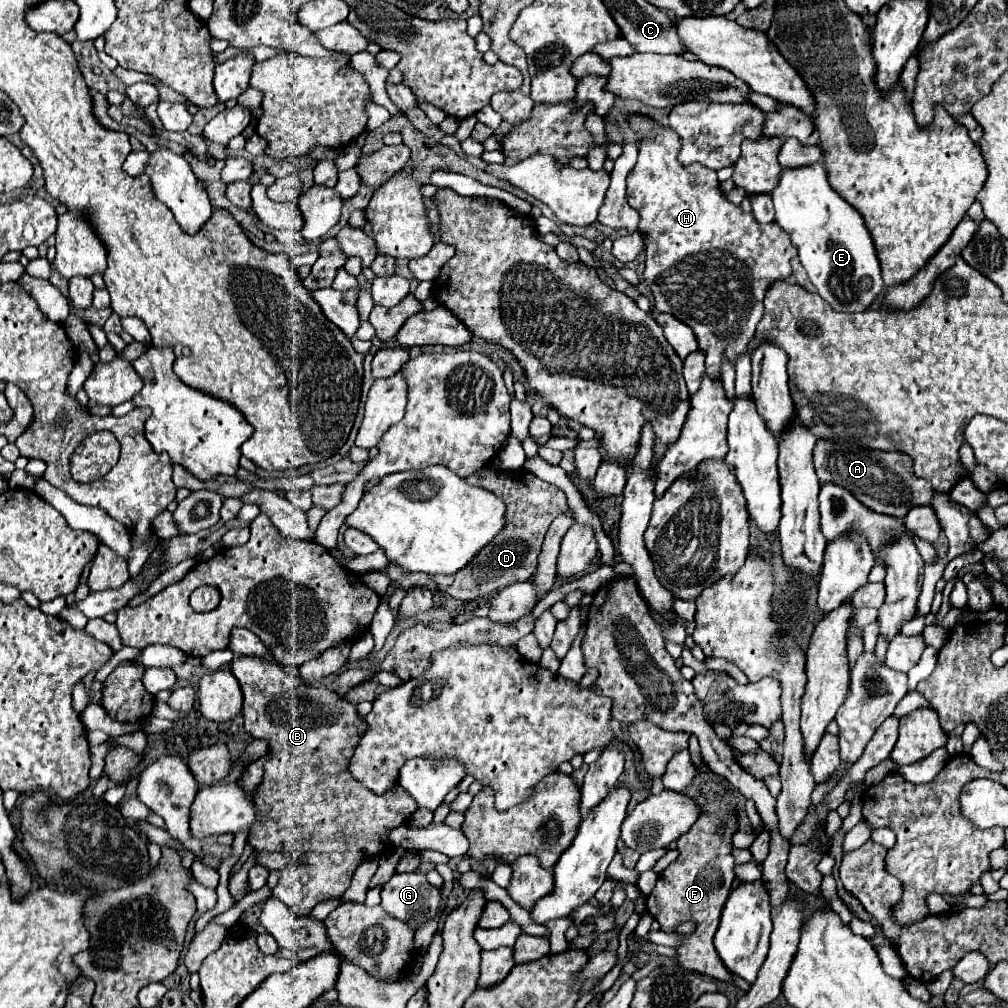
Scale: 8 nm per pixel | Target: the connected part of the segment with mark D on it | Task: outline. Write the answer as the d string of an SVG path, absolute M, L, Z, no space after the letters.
M485 467L483 471L477 471L475 475L469 475L465 479L471 485L479 485L487 491L493 491L507 507L505 513L505 527L495 535L495 539L483 547L473 561L457 571L455 575L429 575L437 587L445 593L449 593L453 599L461 601L475 601L475 599L489 599L497 591L527 581L537 567L537 557L541 553L543 537L553 523L555 517L567 513L569 505L565 499L565 493L541 479L537 479L533 473L519 469L519 471L497 471L491 467Z

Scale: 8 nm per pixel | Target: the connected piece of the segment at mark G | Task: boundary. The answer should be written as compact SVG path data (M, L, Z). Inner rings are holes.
M419 871L413 873L395 873L381 891L381 907L395 919L407 923L411 929L419 929L423 923L431 921L441 907L441 891L425 881L425 875Z

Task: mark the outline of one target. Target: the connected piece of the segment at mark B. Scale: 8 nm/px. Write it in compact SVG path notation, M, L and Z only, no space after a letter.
M247 655L247 657L233 657L233 661L231 661L231 671L235 673L237 681L241 683L243 697L245 697L245 707L243 707L245 731L247 731L251 737L255 737L255 739L265 739L265 741L269 741L271 753L273 753L273 757L265 763L265 775L263 775L263 781L261 781L261 785L259 785L259 789L257 789L257 795L255 795L255 801L257 801L257 805L259 805L259 813L263 815L263 821L257 823L257 825L251 829L251 833L249 833L249 843L251 843L253 849L257 849L257 851L291 851L291 853L297 855L297 857L305 857L305 861L301 863L301 867L299 867L299 863L291 863L289 867L283 869L283 875L281 875L281 879L279 879L279 885L273 889L273 895L275 895L277 899L281 899L283 903L287 903L293 911L299 911L299 915L301 915L301 913L309 913L319 901L329 899L329 897L341 897L343 891L349 887L351 875L355 873L357 865L359 865L365 857L383 855L383 853L391 851L391 845L389 845L389 841L387 841L387 831L389 831L391 827L397 827L399 823L407 823L409 817L411 817L411 813L413 813L417 807L415 807L415 801L413 801L407 793L405 793L405 797L397 797L397 795L401 795L401 791L397 791L397 789L395 789L395 791L389 791L387 795L375 795L373 791L365 789L359 781L355 781L353 775L347 771L347 763L349 763L349 759L351 759L351 755L353 755L353 751L355 751L355 747L357 747L357 743L359 743L359 735L363 735L363 727L365 727L365 719L361 719L361 717L357 715L357 707L355 707L355 705L343 701L341 695L337 695L335 691L329 691L329 689L325 689L325 687L301 685L301 681L299 681L295 675L287 675L281 665L275 665L273 661L267 661L267 659L263 659L263 657L253 657L253 655Z

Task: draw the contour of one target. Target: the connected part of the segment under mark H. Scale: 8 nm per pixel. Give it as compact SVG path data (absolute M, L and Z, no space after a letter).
M631 113L625 119L629 129L639 137L639 159L627 177L627 201L639 211L639 231L647 235L643 281L653 291L655 309L659 313L671 313L695 331L699 349L707 353L707 373L719 377L721 355L735 361L739 353L745 353L747 343L753 339L757 323L763 317L763 297L767 287L775 279L787 279L791 275L789 261L797 251L791 245L791 239L779 231L777 223L759 225L751 213L745 215L741 207L727 201L721 189L717 189L717 171L703 165L681 165L677 159L681 149L679 135L659 125L649 115Z

